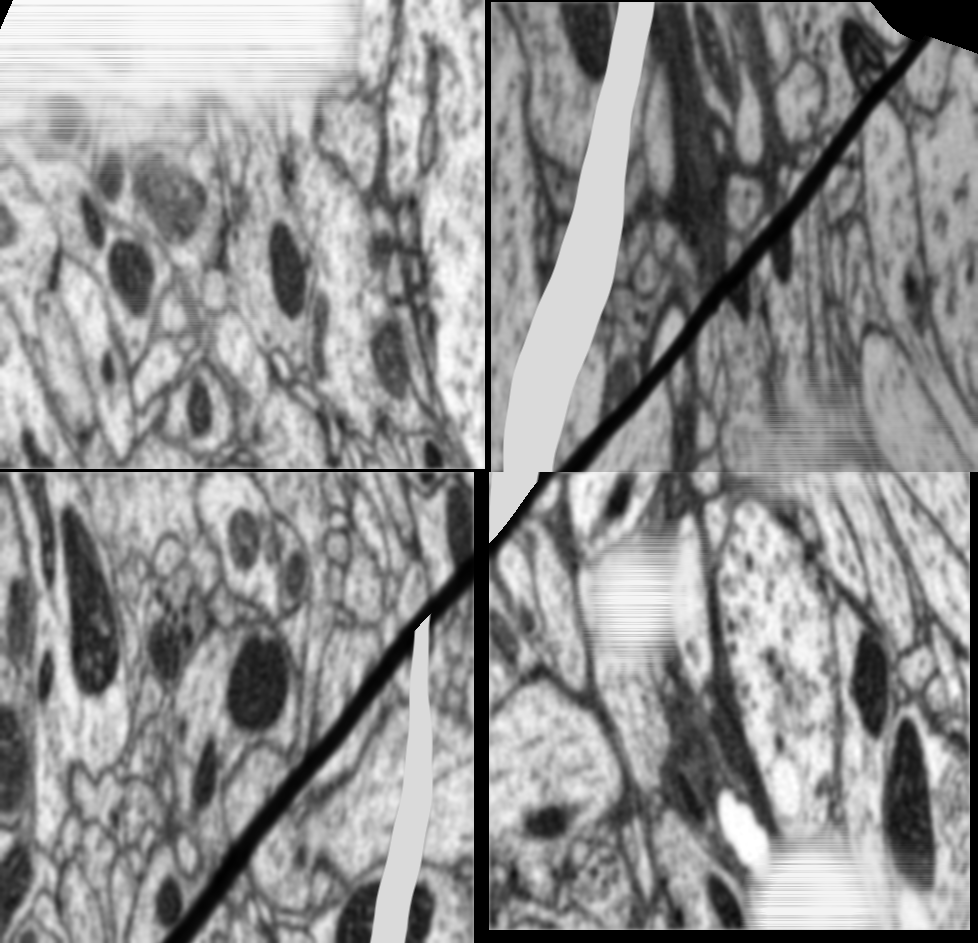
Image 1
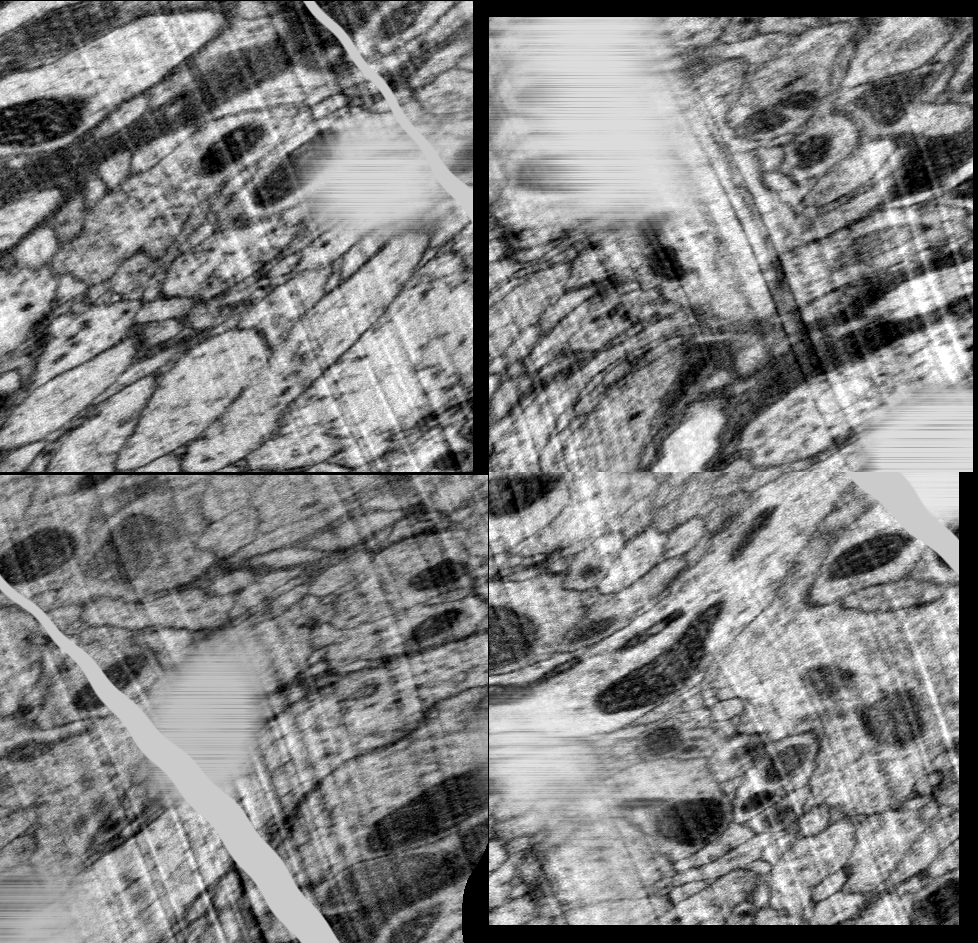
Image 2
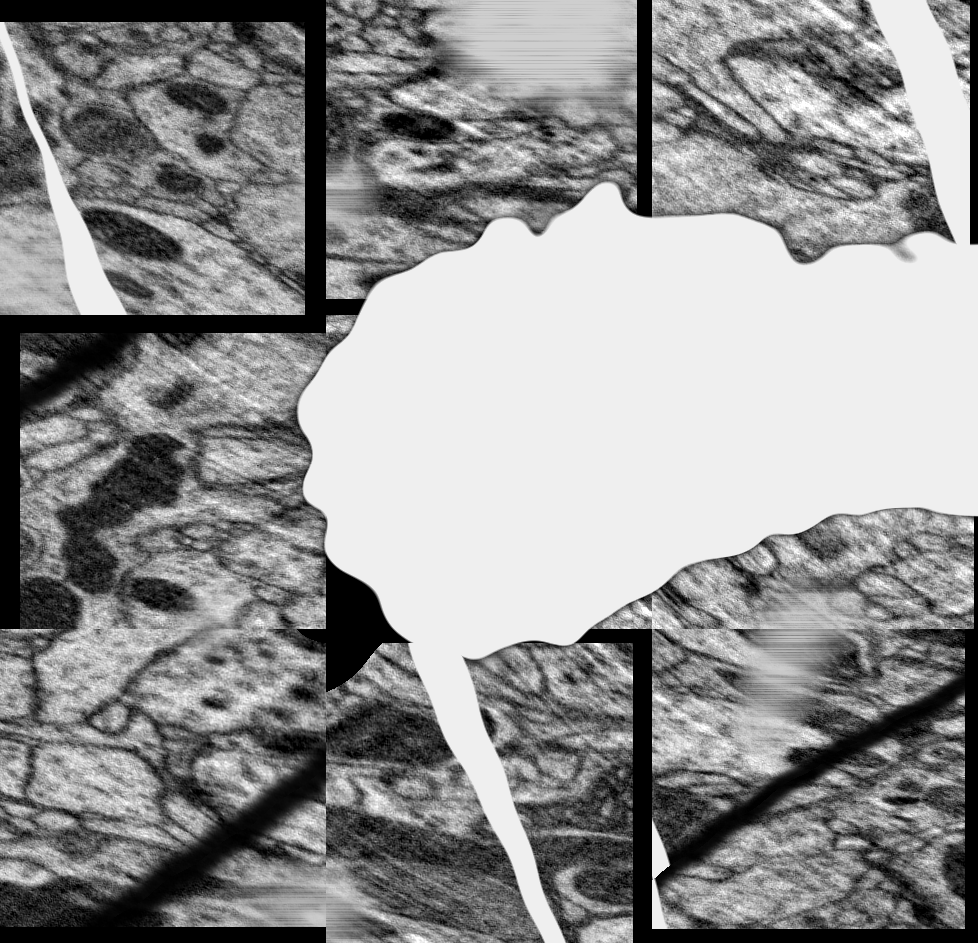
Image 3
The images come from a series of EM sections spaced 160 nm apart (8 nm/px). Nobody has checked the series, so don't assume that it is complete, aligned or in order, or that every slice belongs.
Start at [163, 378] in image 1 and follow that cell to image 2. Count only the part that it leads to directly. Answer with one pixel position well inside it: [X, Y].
[902, 596]

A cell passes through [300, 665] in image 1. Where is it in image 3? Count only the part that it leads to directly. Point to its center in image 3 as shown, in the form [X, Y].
[207, 63]

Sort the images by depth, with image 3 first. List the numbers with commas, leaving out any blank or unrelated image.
3, 2, 1

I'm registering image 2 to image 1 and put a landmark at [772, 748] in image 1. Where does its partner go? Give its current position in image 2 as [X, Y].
[797, 408]

